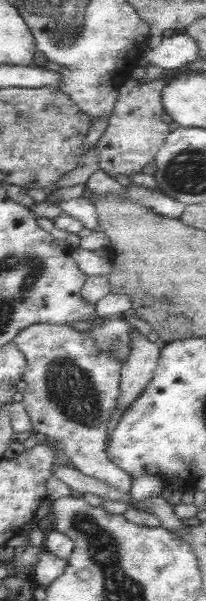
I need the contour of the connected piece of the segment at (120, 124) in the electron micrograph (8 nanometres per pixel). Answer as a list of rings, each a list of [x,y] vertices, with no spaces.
[[[129,76],[120,84],[108,128],[97,142],[100,169],[107,175],[130,176],[134,172],[141,172],[143,166],[155,159],[164,140],[171,134],[168,123],[162,121],[165,112],[162,93],[165,85],[166,82],[159,78],[142,83]]]

